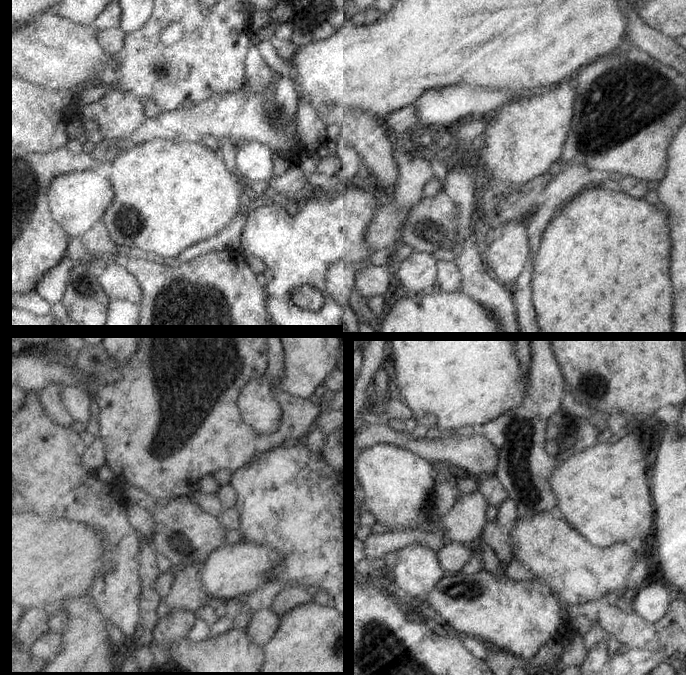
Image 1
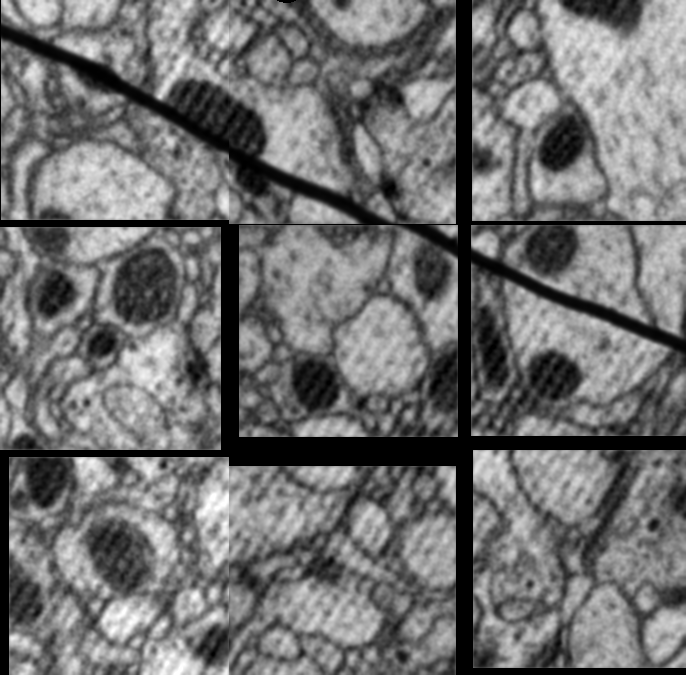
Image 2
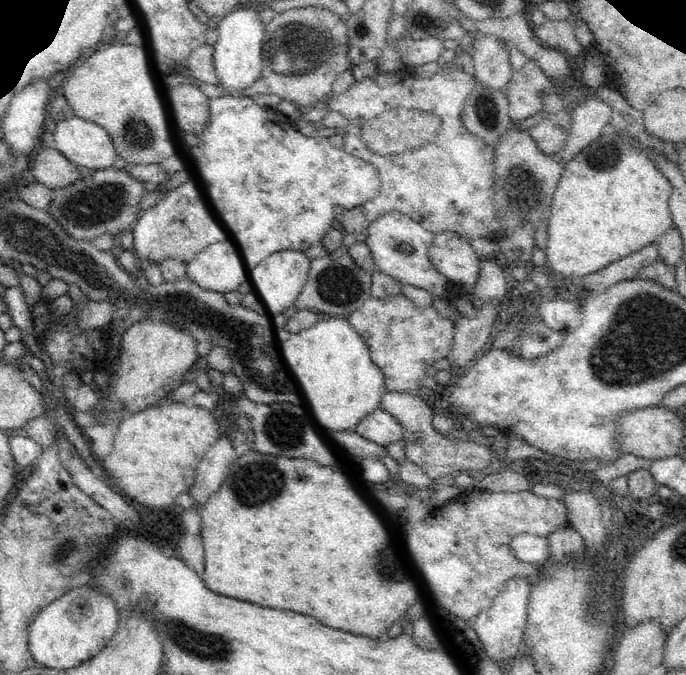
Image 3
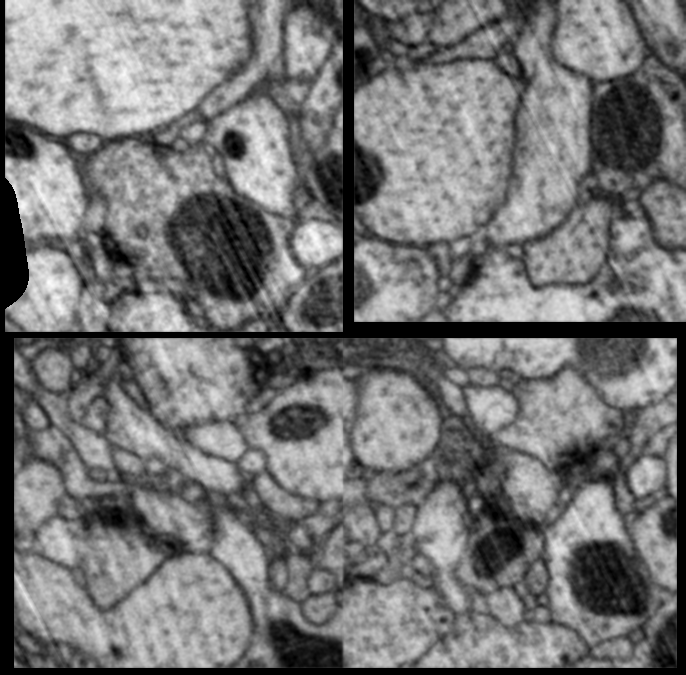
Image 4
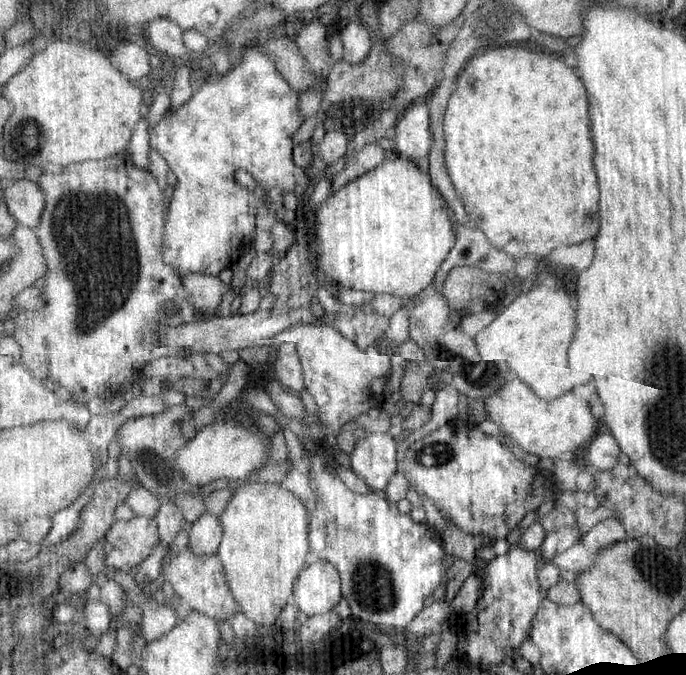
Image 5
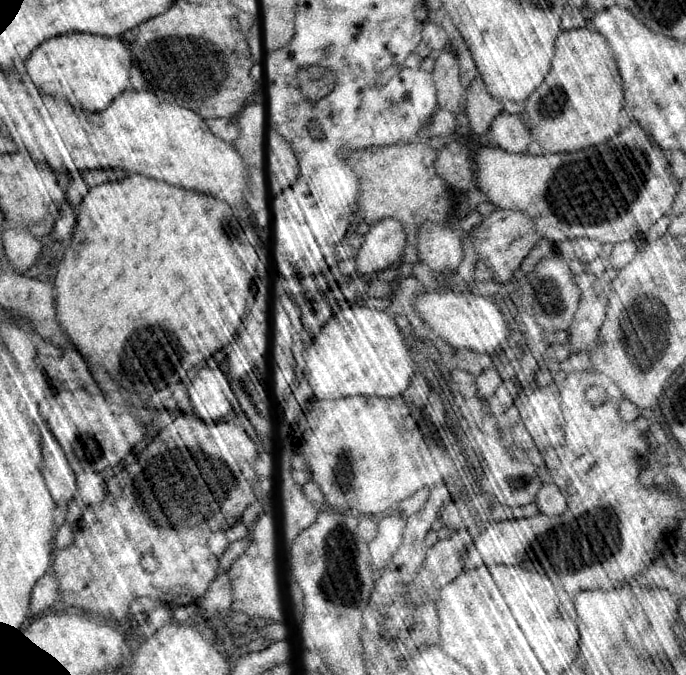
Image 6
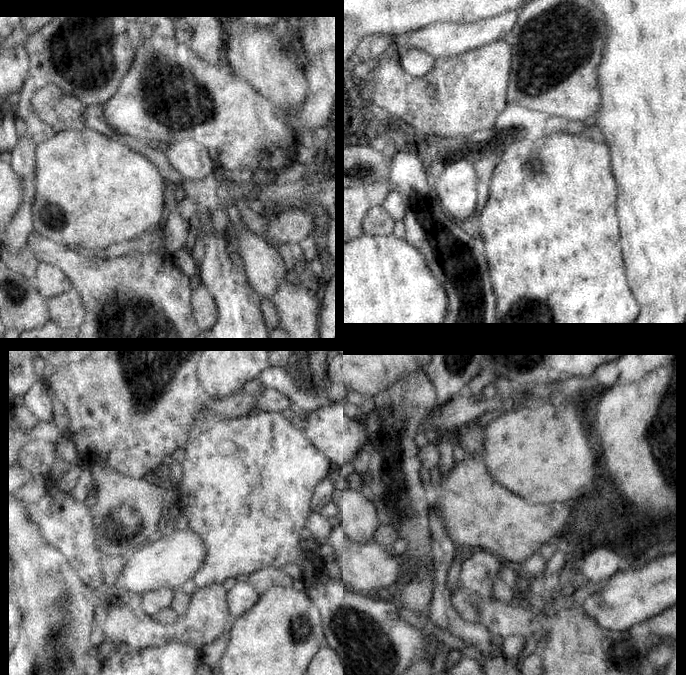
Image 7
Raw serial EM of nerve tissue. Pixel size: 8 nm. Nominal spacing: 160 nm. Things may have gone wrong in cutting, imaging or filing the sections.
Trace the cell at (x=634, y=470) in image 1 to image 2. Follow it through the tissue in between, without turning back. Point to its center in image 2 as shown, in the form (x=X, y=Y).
(x=562, y=471)

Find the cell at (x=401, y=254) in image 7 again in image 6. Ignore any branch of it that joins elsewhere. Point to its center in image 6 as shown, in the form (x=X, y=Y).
(x=360, y=350)

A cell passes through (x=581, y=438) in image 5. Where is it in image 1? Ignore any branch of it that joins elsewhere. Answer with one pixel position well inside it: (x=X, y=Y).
(x=553, y=548)

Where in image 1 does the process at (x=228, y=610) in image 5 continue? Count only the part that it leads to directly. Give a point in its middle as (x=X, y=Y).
(x=232, y=664)

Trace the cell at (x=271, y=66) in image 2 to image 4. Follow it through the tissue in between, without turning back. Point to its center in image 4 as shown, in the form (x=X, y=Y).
(x=53, y=365)

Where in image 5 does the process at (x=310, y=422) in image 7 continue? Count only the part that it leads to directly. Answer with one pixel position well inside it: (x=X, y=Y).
(x=347, y=373)

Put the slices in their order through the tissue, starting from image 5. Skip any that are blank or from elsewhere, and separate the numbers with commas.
5, 1, 7, 3, 2, 6, 4

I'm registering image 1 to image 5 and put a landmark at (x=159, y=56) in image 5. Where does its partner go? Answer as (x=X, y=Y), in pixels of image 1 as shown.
(x=273, y=149)

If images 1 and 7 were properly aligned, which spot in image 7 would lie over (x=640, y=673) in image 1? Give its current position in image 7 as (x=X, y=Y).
(x=591, y=626)

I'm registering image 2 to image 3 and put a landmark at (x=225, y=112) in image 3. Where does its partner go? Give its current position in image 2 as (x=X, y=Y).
(x=218, y=586)

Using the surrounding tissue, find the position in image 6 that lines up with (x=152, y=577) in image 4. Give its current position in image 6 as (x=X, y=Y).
(x=458, y=651)

